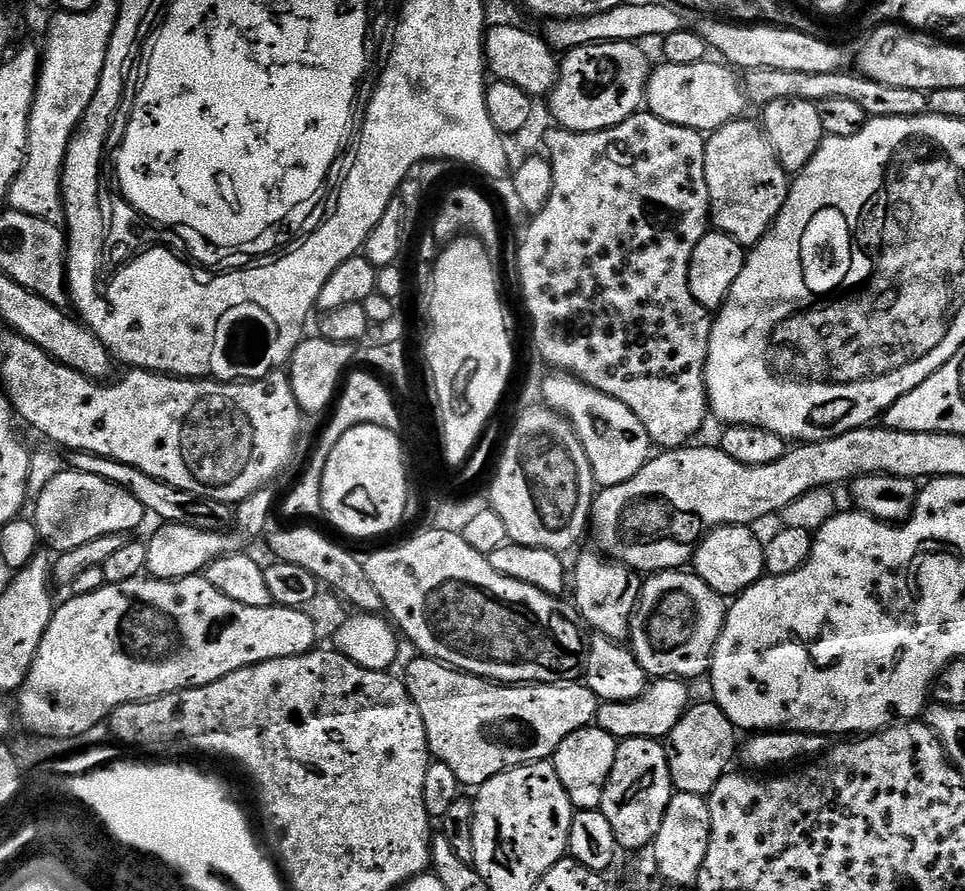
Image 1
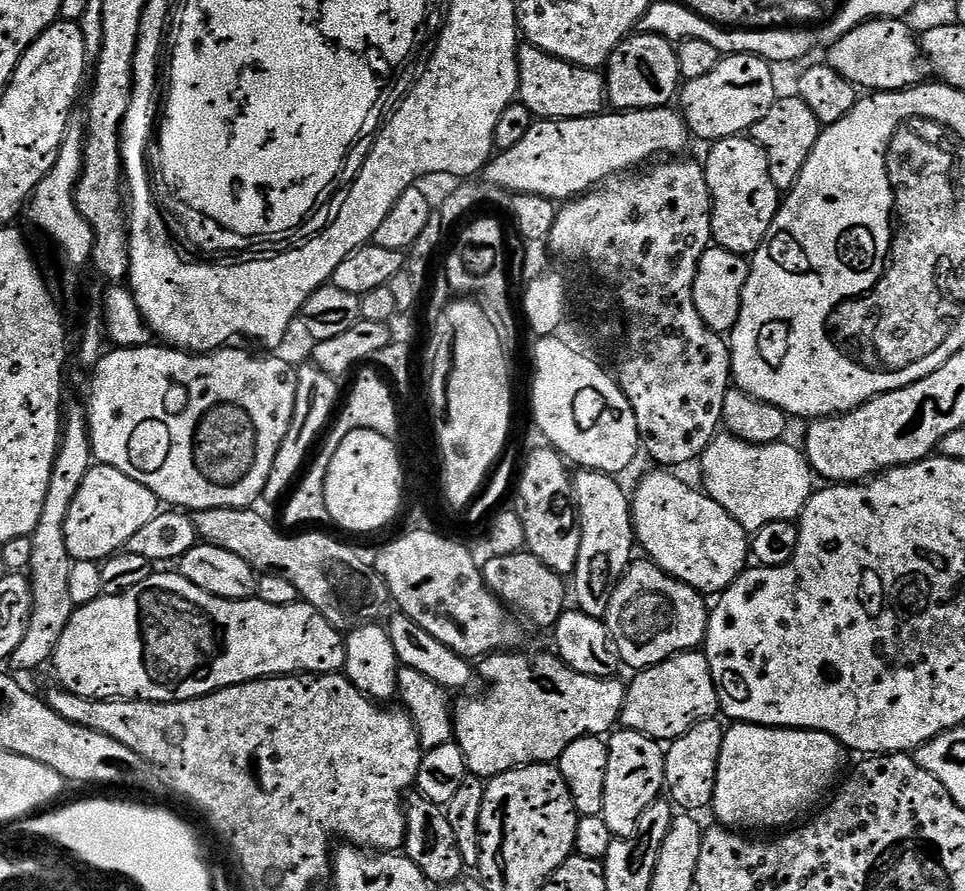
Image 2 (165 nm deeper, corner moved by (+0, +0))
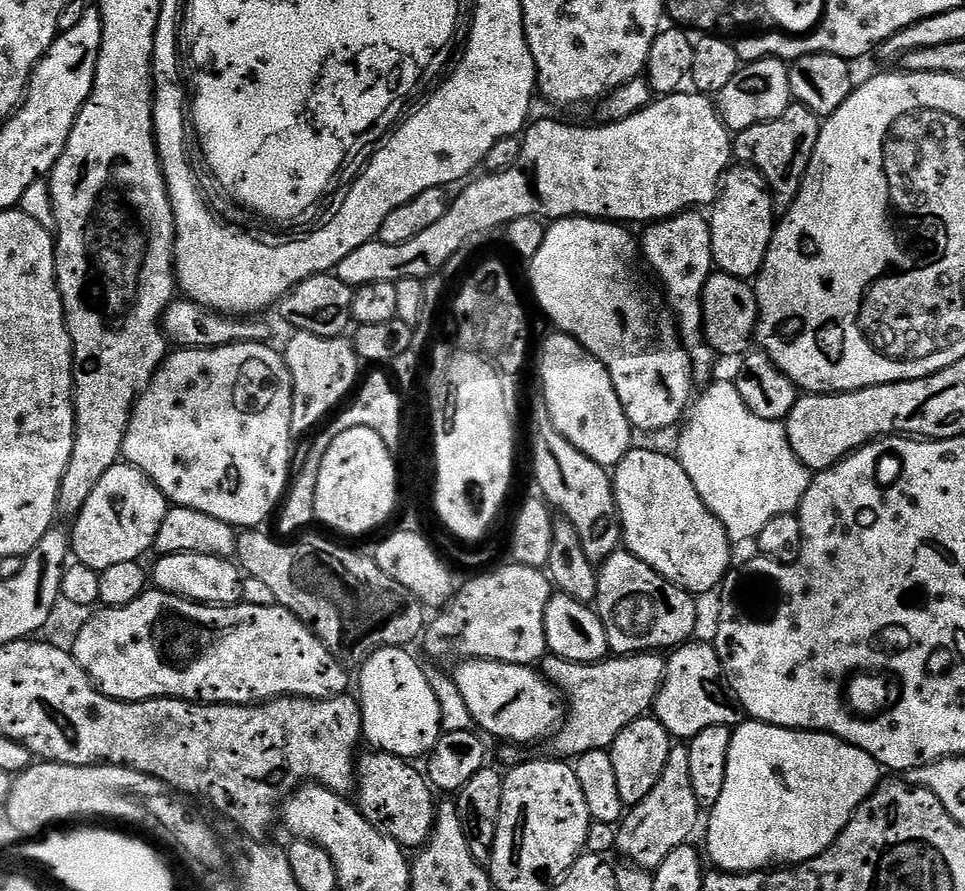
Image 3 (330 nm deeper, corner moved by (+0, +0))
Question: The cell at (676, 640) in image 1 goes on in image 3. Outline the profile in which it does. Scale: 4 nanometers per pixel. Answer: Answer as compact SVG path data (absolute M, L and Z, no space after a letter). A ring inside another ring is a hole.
M617 550L611 552L599 565L596 581L598 590L594 601L594 611L600 617L606 630L608 647L616 654L635 654L637 652L659 653L660 648L675 650L691 641L696 632L696 604L693 593L676 584L671 584L664 576L659 576L646 562L642 562L633 552Z

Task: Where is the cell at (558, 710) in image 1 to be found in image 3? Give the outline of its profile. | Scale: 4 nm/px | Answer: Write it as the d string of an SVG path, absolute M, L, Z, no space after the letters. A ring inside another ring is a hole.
M654 652L616 654L611 658L602 659L596 664L579 664L563 660L560 656L545 655L538 665L539 671L566 701L566 715L563 717L558 731L551 737L551 740L553 739L552 748L556 751L553 753L560 758L575 758L590 750L611 749L618 734L622 734L622 730L626 730L626 726L630 726L630 722L640 719L655 705L656 694L660 689L660 683L664 680L665 663L665 657Z

